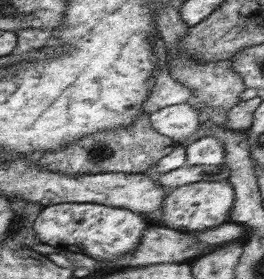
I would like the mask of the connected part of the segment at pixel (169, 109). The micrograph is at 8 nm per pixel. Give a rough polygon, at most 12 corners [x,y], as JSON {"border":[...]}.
{"border":[[188,102],[150,114],[155,130],[179,144],[198,134]]}

